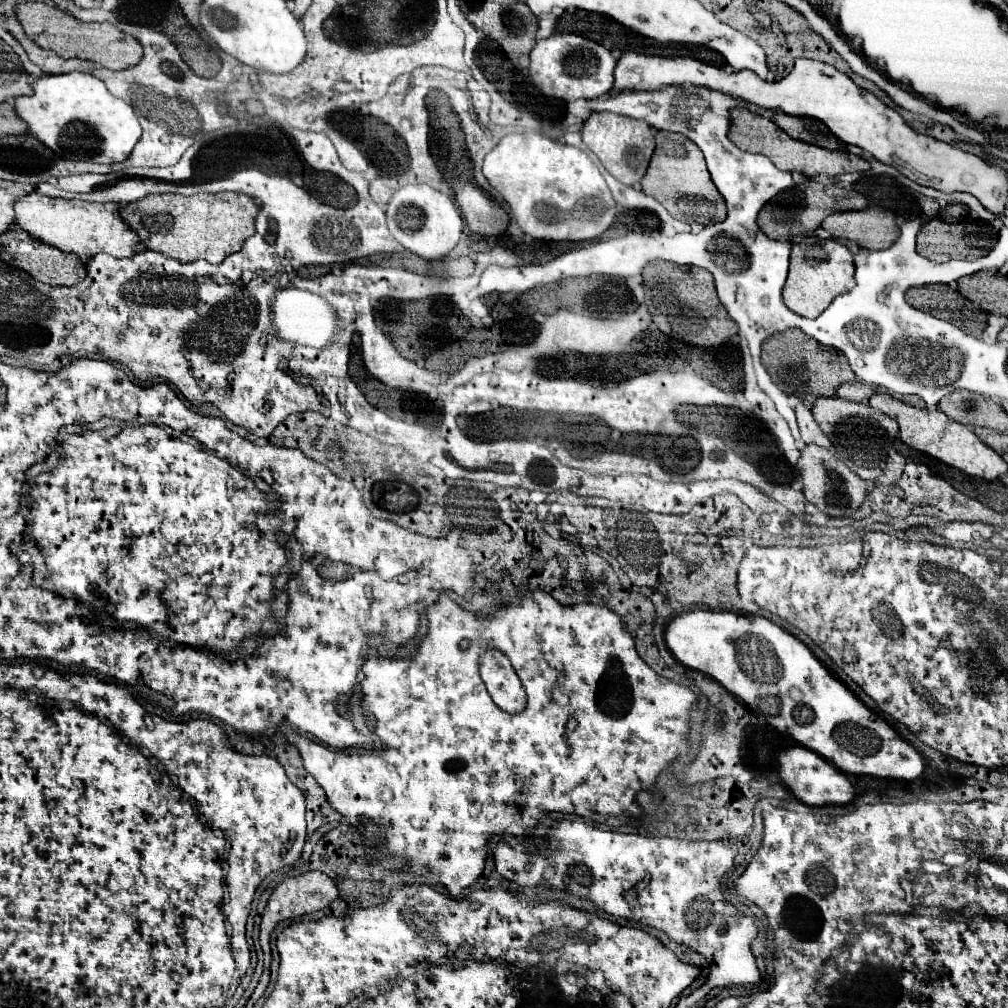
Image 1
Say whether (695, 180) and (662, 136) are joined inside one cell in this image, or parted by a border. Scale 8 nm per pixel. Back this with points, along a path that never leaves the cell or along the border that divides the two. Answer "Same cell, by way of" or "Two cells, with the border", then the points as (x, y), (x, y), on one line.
Same cell, by way of (663, 160)

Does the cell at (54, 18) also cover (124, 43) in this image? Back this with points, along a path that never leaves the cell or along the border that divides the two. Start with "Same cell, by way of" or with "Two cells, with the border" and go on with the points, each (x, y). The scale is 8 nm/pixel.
Same cell, by way of (119, 46)

